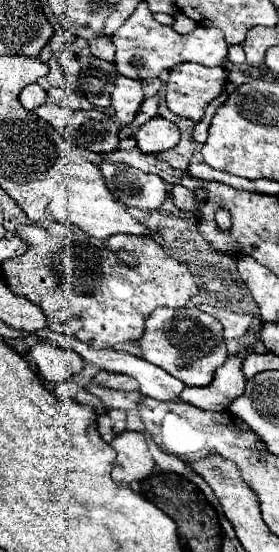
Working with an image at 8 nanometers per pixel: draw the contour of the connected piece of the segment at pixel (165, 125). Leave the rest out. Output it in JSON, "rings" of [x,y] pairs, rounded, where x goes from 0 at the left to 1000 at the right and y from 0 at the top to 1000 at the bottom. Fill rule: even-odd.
{"rings":[[[545,214],[509,228],[509,236],[487,239],[480,254],[487,268],[502,268],[509,279],[573,279],[638,261],[645,239],[631,225],[588,214]]]}

